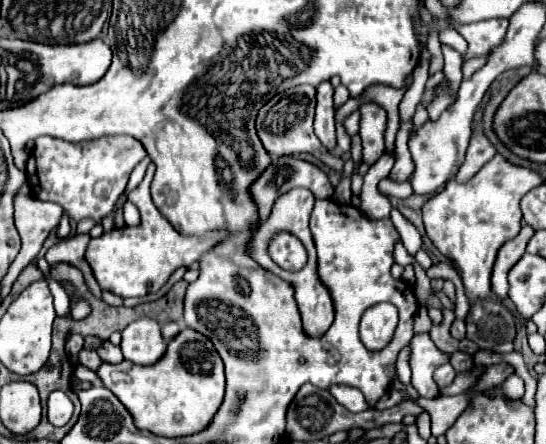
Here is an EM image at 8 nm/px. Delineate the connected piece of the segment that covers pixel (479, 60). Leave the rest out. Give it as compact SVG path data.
M489 53L481 57L471 58L464 61L462 64L463 80L470 78L474 72L484 66L487 61Z

